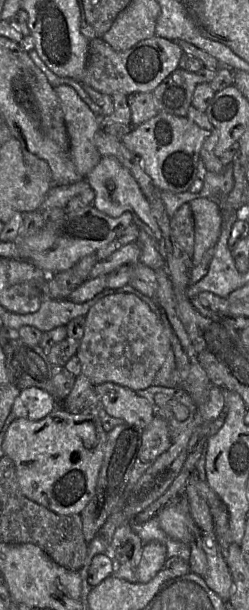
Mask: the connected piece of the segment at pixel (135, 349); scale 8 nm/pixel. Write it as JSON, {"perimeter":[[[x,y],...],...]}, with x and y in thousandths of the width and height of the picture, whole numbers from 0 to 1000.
{"perimeter":[[[470,480],[402,490],[349,511],[337,548],[305,582],[325,593],[325,613],[378,633],[446,626],[550,641],[614,630],[614,621],[687,570],[691,564],[643,518],[606,510],[546,484]]]}

